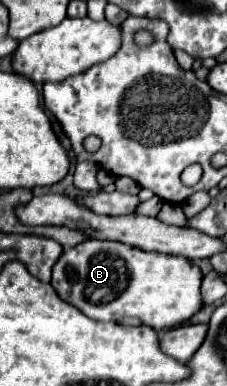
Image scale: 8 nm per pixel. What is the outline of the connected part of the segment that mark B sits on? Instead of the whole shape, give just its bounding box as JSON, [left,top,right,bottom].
[51,240,207,362]

